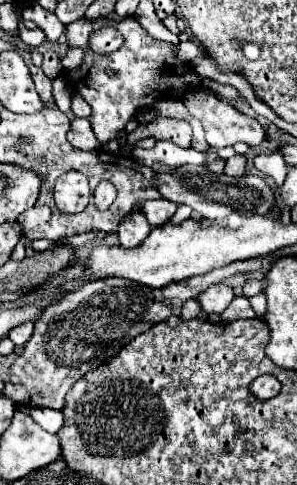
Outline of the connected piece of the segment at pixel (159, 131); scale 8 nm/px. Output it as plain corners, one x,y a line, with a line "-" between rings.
156,117
152,123
148,123
144,127
140,125
132,133
128,133
128,143
134,145
142,137
154,137
156,141
166,139
176,145
190,147
192,127
188,121
178,121
178,119
170,119
170,117

